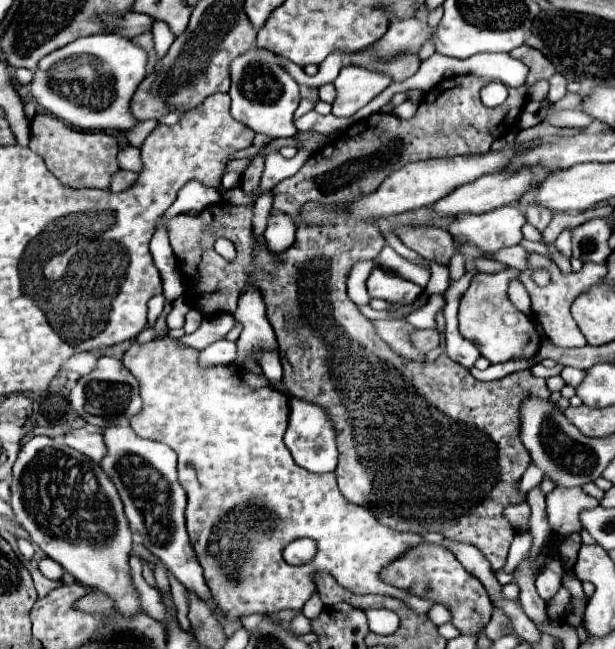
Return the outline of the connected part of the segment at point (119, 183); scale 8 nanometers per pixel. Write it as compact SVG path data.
M119 169L117 173L113 173L109 189L111 189L111 191L123 191L123 189L131 187L131 185L135 183L135 179L137 179L137 173L133 173L133 171L125 171L125 169Z

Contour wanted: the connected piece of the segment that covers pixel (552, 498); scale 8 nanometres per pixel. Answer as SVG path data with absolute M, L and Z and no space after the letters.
M555 487L547 493L547 513L549 525L553 531L555 541L563 541L573 533L581 531L579 513L583 509L593 509L599 501L587 495L581 487L579 489L559 489Z

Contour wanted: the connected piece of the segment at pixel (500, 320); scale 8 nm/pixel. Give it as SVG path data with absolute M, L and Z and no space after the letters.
M511 267L499 273L477 273L459 301L459 333L473 341L479 353L491 363L505 363L517 357L533 357L541 343L534 324L507 297L509 281L515 277L519 277L519 271Z

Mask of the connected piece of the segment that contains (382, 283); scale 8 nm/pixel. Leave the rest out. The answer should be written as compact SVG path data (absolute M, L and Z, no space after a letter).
M375 267L367 279L367 289L371 297L377 299L385 299L389 303L411 303L419 297L419 293L423 293L423 289L403 277L399 277L397 273L387 273L381 267Z

